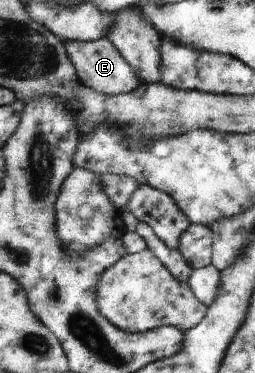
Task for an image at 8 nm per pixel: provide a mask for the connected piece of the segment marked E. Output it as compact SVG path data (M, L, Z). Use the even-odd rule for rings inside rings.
M109 37L92 42L70 41L67 42L67 49L77 68L80 81L88 88L94 88L96 92L123 95L138 90L143 83L139 73L132 68L127 57L120 52L120 48L116 48L116 44Z

